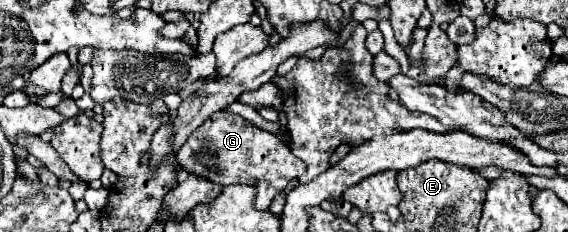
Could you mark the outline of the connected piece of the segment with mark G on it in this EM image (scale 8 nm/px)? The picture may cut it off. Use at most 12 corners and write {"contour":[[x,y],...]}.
{"contour":[[214,112],[176,154],[268,208],[306,164],[272,132]]}

